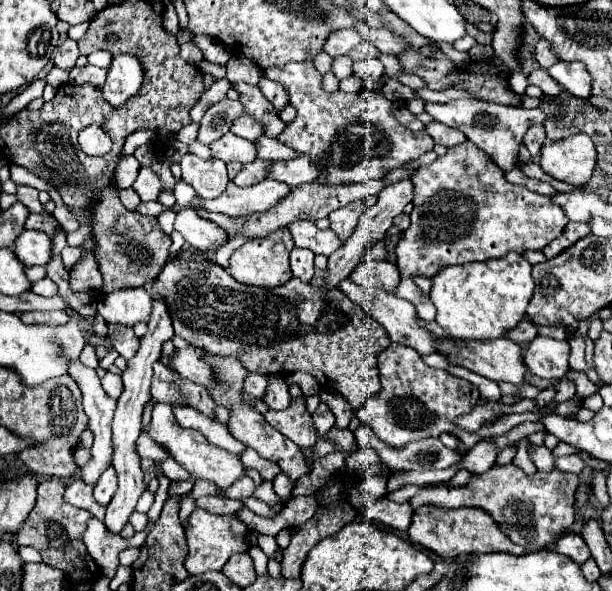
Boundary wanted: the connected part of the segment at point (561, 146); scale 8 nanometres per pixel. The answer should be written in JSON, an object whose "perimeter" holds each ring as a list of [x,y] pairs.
{"perimeter":[[[584,133],[546,143],[542,147],[540,167],[558,181],[566,181],[572,187],[584,187],[596,167],[594,143]]]}

